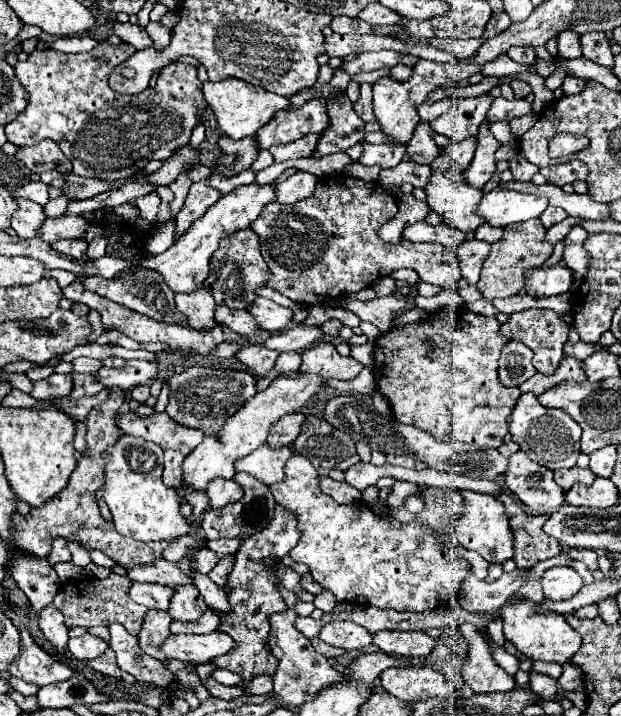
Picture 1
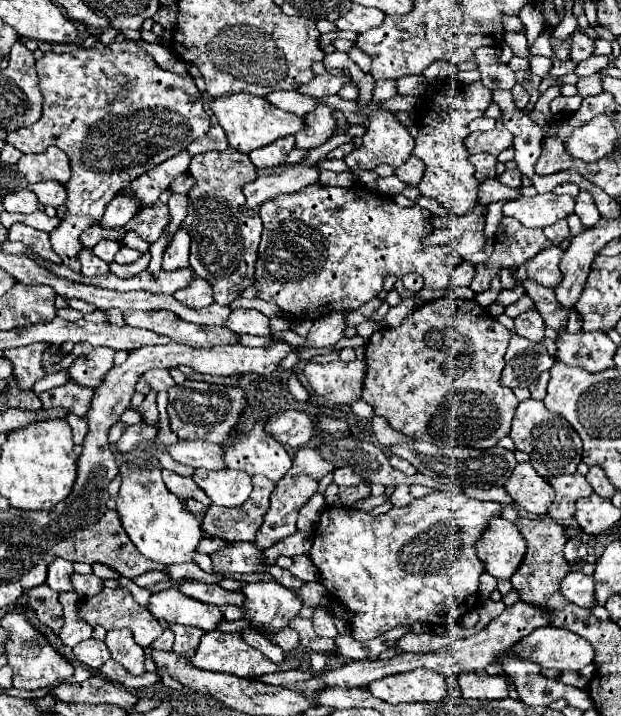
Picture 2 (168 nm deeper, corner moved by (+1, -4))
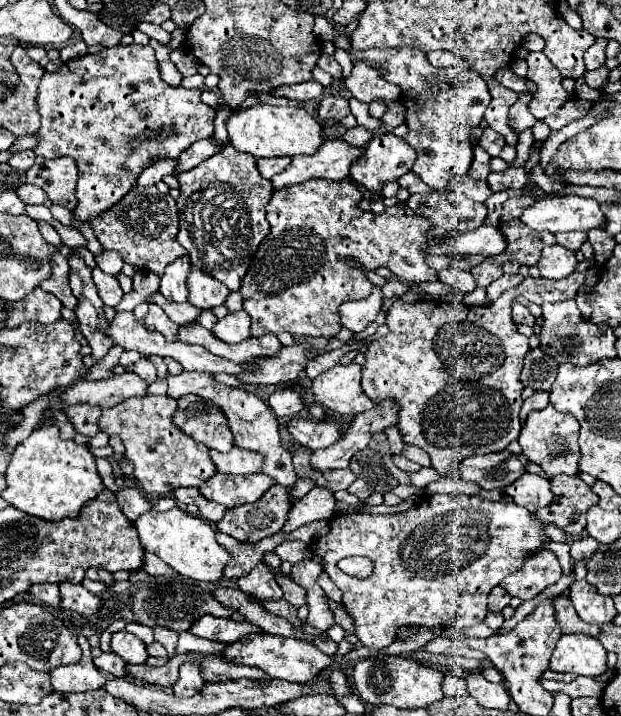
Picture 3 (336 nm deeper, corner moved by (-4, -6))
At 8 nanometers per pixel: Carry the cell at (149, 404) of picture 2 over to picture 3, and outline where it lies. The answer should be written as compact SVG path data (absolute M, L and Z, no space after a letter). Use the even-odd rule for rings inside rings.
M144 396L130 398L122 404L102 410L98 428L108 436L120 436L126 446L126 456L134 464L134 476L140 490L146 496L168 496L176 488L198 488L210 476L216 474L216 466L210 460L210 448L192 440L172 424L172 416L178 402L170 396Z

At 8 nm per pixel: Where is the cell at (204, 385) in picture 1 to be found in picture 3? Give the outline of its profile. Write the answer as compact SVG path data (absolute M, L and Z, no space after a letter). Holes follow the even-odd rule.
M200 396L178 398L178 412L174 414L174 424L196 442L208 448L228 452L234 446L232 430L228 428L226 416L214 404L200 400Z

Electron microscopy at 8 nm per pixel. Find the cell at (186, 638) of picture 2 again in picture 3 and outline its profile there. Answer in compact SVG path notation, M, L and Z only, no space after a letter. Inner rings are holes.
M186 662L186 664L180 666L180 678L172 686L172 690L174 690L176 696L190 698L196 692L200 692L202 686L204 686L204 680L202 680L202 674L200 674L198 664L196 662Z

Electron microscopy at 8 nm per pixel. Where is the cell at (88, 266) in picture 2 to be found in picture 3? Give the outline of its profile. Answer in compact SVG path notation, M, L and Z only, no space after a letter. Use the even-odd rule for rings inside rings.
M94 268L94 270L92 270L92 280L94 280L96 288L98 288L98 294L100 294L102 302L104 302L106 306L112 306L112 308L118 306L118 302L122 300L122 294L124 294L124 292L122 292L116 276L104 274L100 268Z

